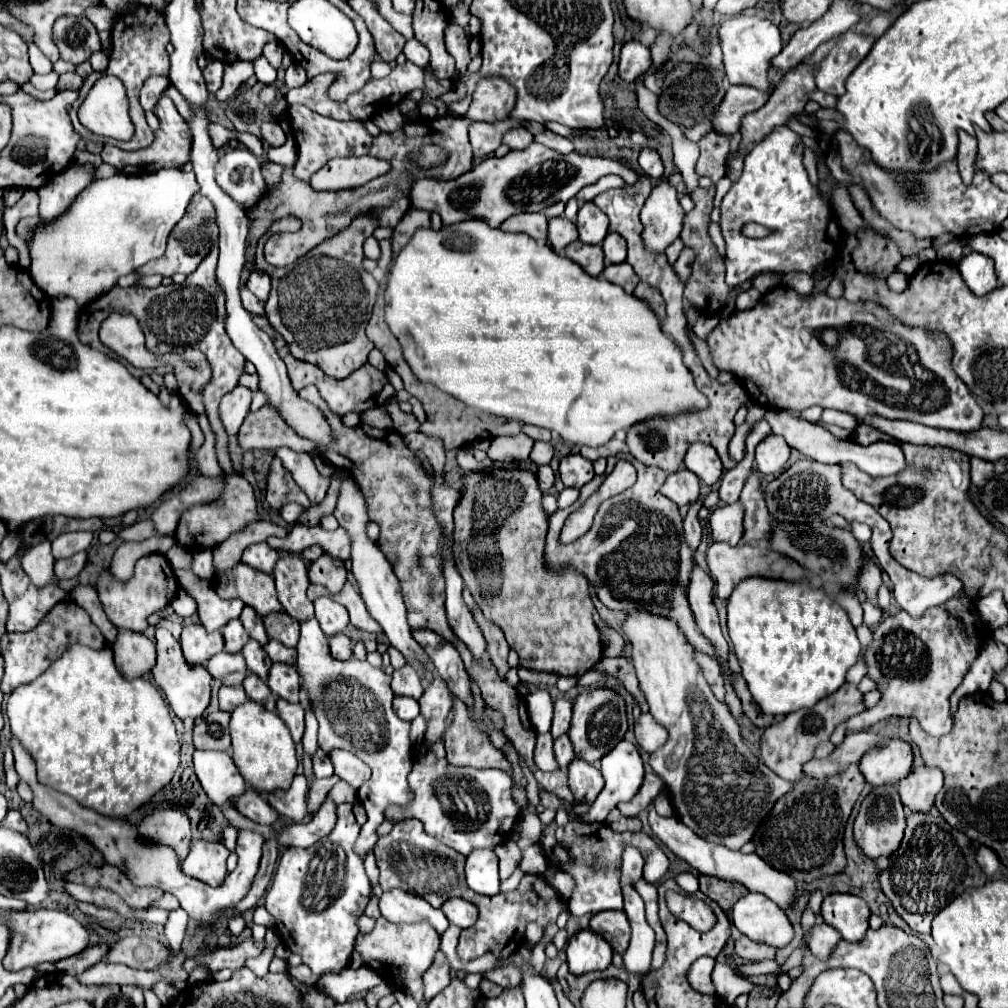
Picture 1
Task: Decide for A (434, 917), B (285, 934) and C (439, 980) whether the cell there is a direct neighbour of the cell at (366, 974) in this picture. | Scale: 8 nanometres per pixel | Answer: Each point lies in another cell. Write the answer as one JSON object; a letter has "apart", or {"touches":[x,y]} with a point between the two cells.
{"A":"apart","B":{"touches":[333,972]},"C":"apart"}

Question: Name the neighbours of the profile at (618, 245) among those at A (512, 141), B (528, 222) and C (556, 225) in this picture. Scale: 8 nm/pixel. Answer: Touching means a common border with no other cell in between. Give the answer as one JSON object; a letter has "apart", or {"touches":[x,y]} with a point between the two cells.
{"A":"apart","B":"apart","C":"apart"}

